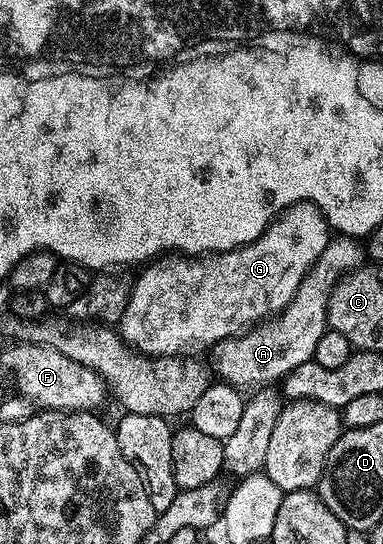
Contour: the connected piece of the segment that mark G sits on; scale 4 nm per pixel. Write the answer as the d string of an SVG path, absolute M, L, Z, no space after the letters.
M296 202L294 206L287 207L274 218L273 223L262 232L260 238L255 239L251 244L240 246L234 250L222 250L220 252L203 253L200 256L161 256L156 260L150 261L144 267L145 270L137 278L137 283L132 283L129 291L129 303L126 310L122 313L119 323L119 333L126 342L134 349L141 351L143 354L152 354L154 356L181 356L192 346L209 346L216 347L217 343L226 340L232 340L242 332L249 329L250 326L264 321L266 318L272 318L275 314L280 314L285 305L293 299L295 292L299 288L299 284L303 280L303 276L315 264L315 260L319 260L319 252L323 252L323 248L327 248L331 237L331 227L329 222L323 216L323 212L314 202Z

